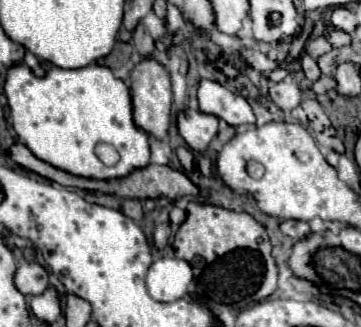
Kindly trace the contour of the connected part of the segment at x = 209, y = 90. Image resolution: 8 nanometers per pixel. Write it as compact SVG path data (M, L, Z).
M200 80L198 104L202 112L214 114L230 126L254 124L254 112L246 98L242 98L236 92L230 92L214 80Z

